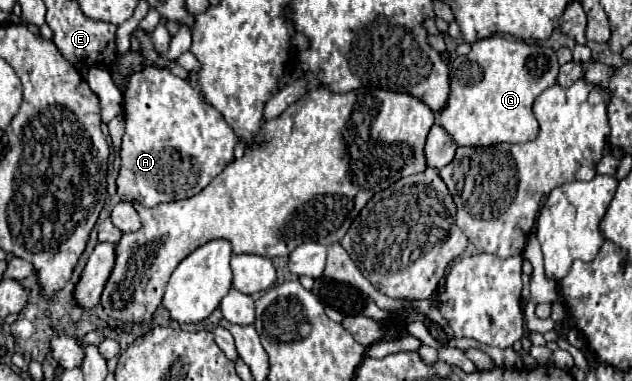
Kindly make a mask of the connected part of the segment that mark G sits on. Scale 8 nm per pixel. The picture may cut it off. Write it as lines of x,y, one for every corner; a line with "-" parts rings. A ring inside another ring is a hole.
491,36
477,40
467,56
457,56
451,64
451,94
447,108
439,112
441,126
453,136
457,146
493,146
501,142
523,144
539,134
539,122
533,114
535,98
557,82
559,62
551,46
527,44
523,40
507,40
505,36

